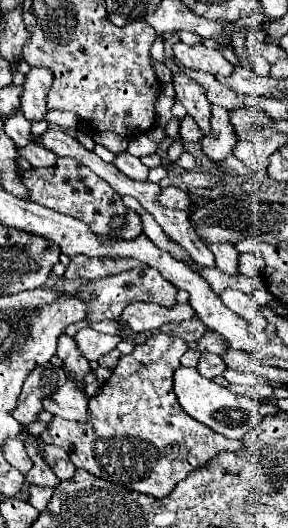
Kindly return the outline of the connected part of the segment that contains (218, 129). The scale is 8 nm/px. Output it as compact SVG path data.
M211 106L211 134L201 140L203 152L215 162L223 162L231 156L235 144L237 136L229 124L229 112L221 106Z

